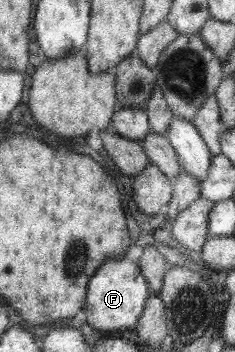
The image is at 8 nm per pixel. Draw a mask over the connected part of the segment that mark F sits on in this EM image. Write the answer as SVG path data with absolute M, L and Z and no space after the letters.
M126 255L109 258L95 270L95 279L91 279L91 285L87 287L84 308L87 325L91 329L102 335L134 329L142 316L147 300L147 283L145 283L145 276L139 275L139 270Z

